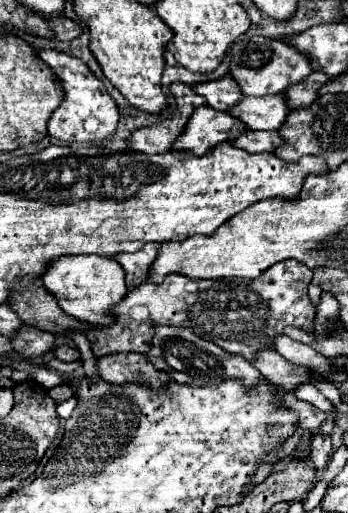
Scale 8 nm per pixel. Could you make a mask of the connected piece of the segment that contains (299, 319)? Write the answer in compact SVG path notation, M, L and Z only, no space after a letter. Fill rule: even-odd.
M284 260L276 266L268 268L260 278L256 280L242 280L242 278L224 278L224 280L190 280L180 274L170 274L164 278L162 284L144 282L136 290L130 290L118 304L112 308L112 326L94 326L86 330L86 338L90 342L94 356L106 356L116 352L148 352L154 326L166 324L166 326L184 326L190 328L196 336L214 342L222 350L230 354L240 354L246 360L252 360L258 350L270 350L268 342L272 336L282 334L286 326L298 326L298 328L310 328L316 308L312 306L308 298L308 284L312 280L312 270L308 266L302 266L296 260Z

